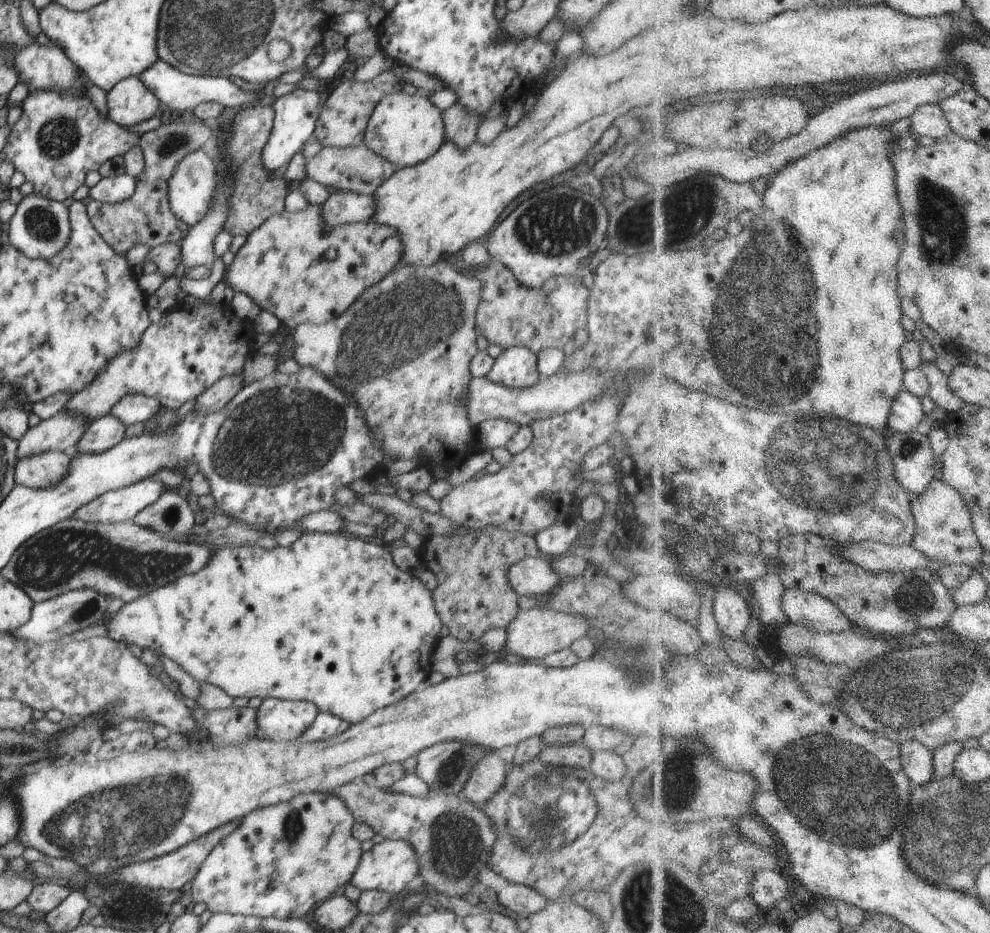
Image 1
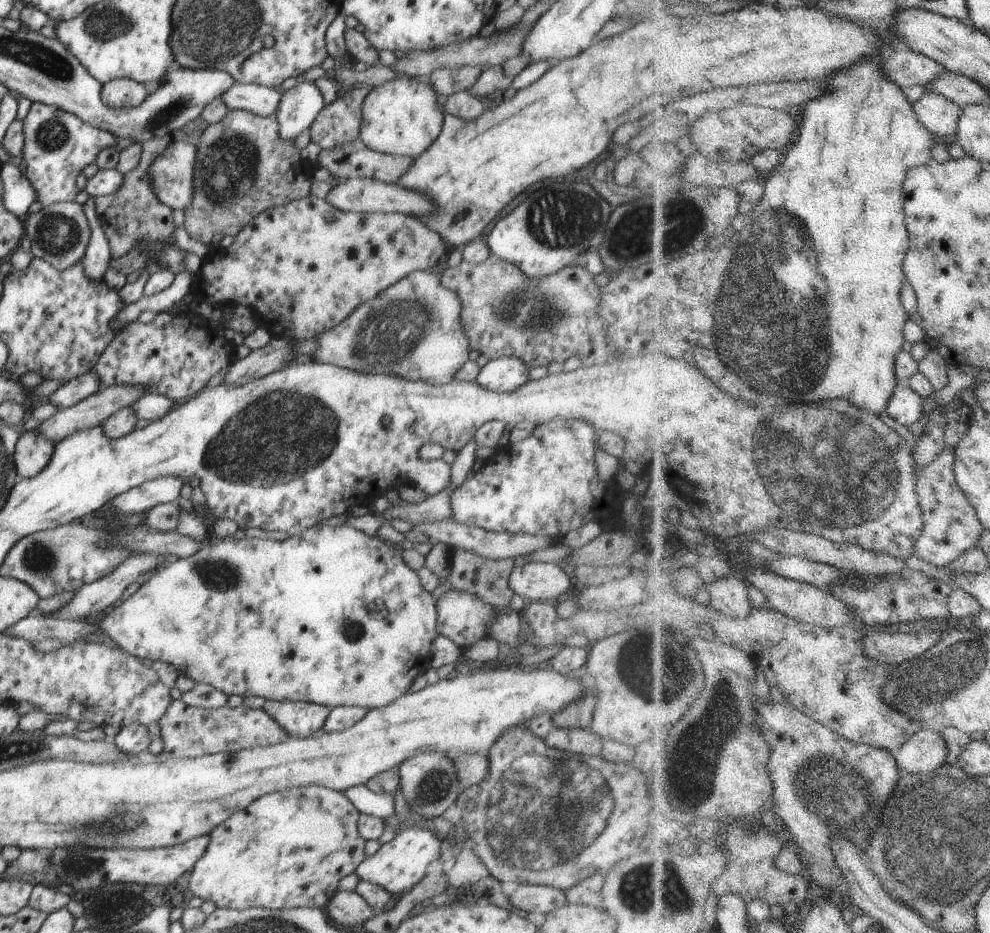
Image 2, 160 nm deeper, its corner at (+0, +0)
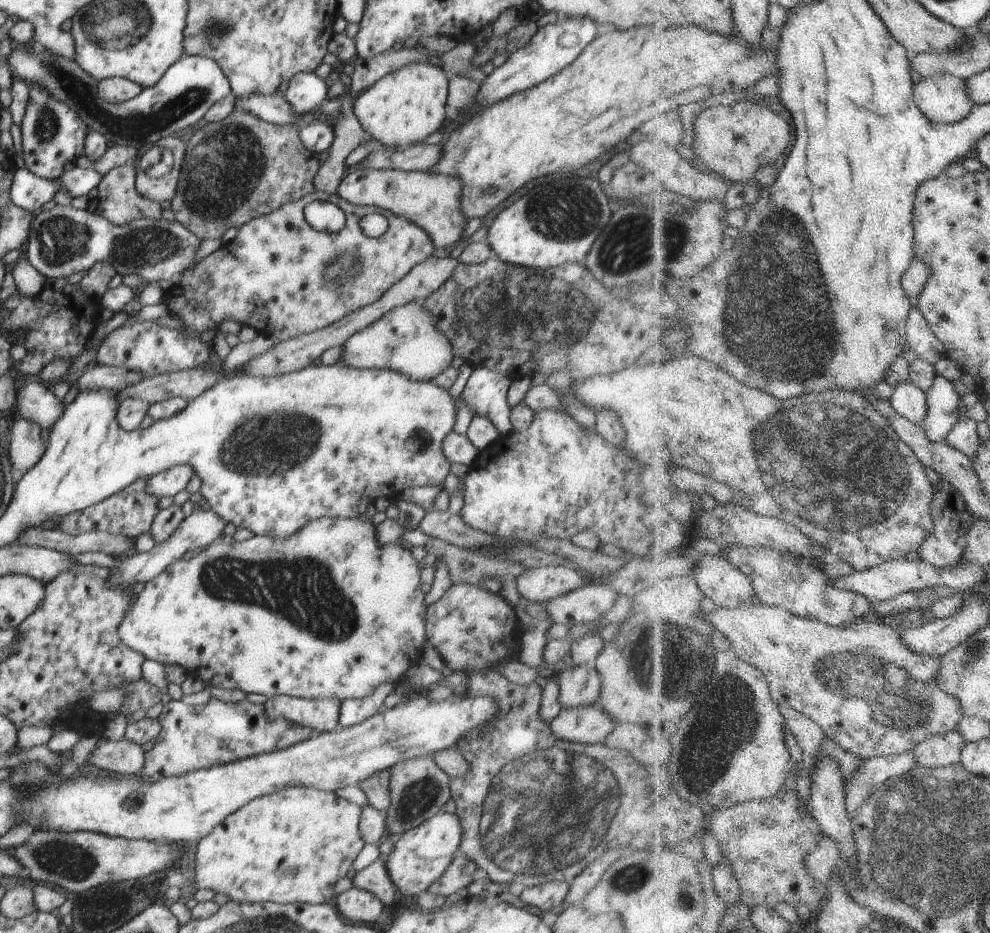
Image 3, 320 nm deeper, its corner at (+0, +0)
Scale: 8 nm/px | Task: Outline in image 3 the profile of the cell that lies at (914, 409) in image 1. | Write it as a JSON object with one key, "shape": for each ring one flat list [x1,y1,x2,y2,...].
{"shape":[[911,380,899,384,891,397,894,408,914,424,923,426,929,413,928,393]]}

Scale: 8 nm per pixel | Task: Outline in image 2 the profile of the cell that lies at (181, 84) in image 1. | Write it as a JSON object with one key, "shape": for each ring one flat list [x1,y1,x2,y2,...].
{"shape":[[235,82,220,98,230,111,244,109,252,114,267,117,275,114,281,95,281,89]]}

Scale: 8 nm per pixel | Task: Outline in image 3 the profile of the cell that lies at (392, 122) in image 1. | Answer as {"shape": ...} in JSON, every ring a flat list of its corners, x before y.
{"shape":[[413,62,403,66,402,69,391,72,378,79,370,88,367,88,357,98,352,98,353,112,358,118,367,136,378,140,384,146,398,146,396,150,404,146,420,143,432,132,440,130,443,120,446,118,447,94,449,93,449,74,440,65,426,62]]}

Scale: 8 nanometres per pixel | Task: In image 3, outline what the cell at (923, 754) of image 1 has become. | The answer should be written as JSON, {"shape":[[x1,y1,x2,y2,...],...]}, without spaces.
{"shape":[[952,731,947,735,930,737,915,750,920,767,947,767,962,761,967,738,962,731]]}

